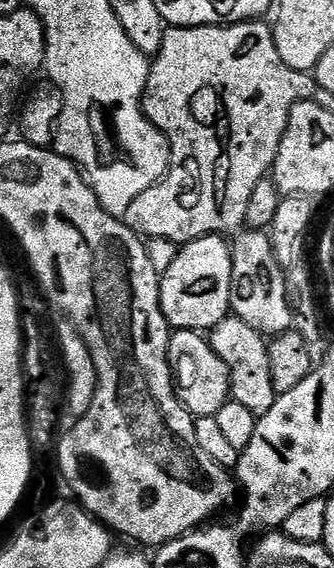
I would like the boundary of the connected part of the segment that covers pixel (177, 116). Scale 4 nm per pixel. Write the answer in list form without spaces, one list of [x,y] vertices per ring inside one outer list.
[[[251,20],[234,22],[231,26],[175,26],[167,29],[164,40],[160,44],[160,52],[153,55],[150,63],[150,75],[142,93],[142,110],[146,114],[146,119],[166,137],[166,143],[170,145],[170,166],[165,176],[156,185],[148,188],[148,192],[140,192],[140,196],[132,200],[132,204],[124,215],[126,226],[143,239],[159,238],[177,244],[195,242],[197,238],[204,238],[208,234],[226,236],[237,231],[245,223],[248,199],[252,196],[252,191],[256,189],[256,184],[260,184],[260,180],[273,171],[276,152],[288,128],[288,116],[292,108],[298,102],[307,101],[315,89],[313,77],[309,73],[288,68],[288,64],[280,60],[280,52],[276,52],[276,40],[269,21]]]

